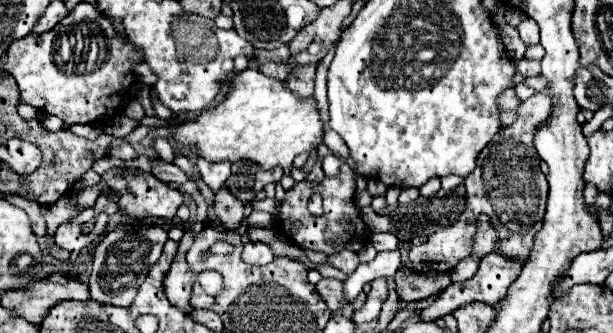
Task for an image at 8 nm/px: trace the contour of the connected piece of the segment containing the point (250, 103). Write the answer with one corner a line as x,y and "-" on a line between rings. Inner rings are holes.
246,68
228,78
230,94
210,110
204,110
174,128
174,140
206,158
208,162
238,162
250,160
264,170
274,166
291,168
294,158
302,152
312,152
322,142
324,124
318,118
316,100
300,100
282,82
264,76
258,70

